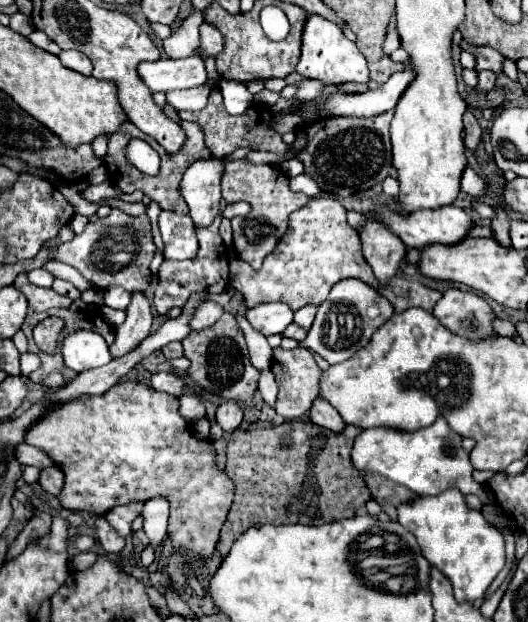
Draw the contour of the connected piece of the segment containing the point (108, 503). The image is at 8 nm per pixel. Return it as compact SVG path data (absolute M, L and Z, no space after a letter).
M127 380L119 382L101 396L87 396L73 400L57 410L47 412L41 422L33 424L25 434L25 442L47 452L65 474L65 486L61 492L61 506L67 510L85 510L97 516L107 514L115 506L131 502L147 502L161 494L171 502L169 516L169 540L175 552L187 558L207 560L215 552L219 530L227 520L227 512L233 502L235 486L231 478L217 468L217 452L211 440L199 440L193 424L179 414L179 398L153 390L145 382Z

